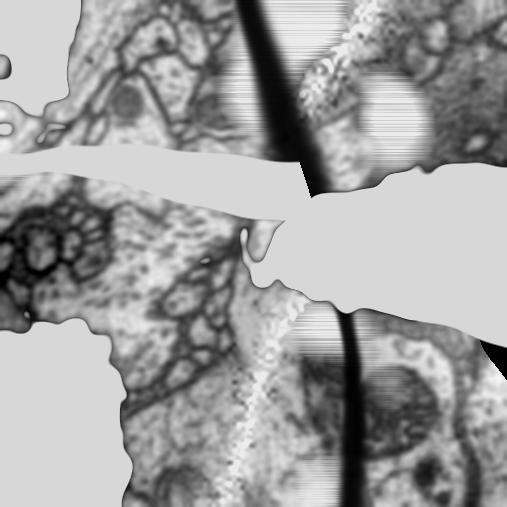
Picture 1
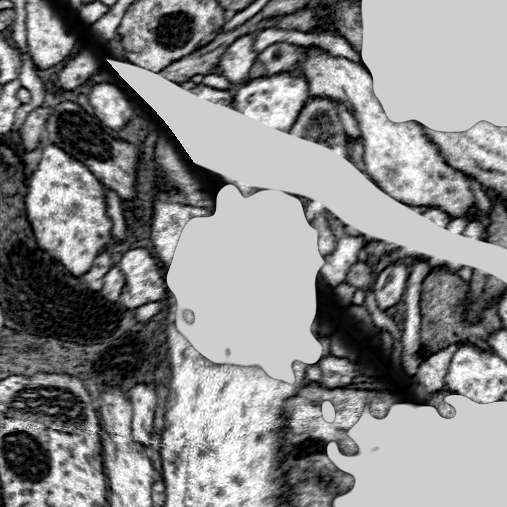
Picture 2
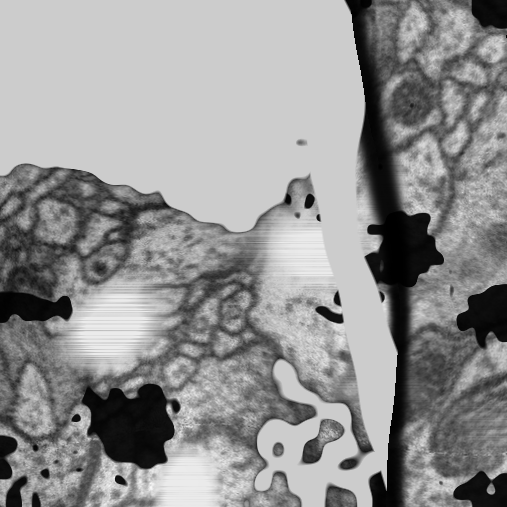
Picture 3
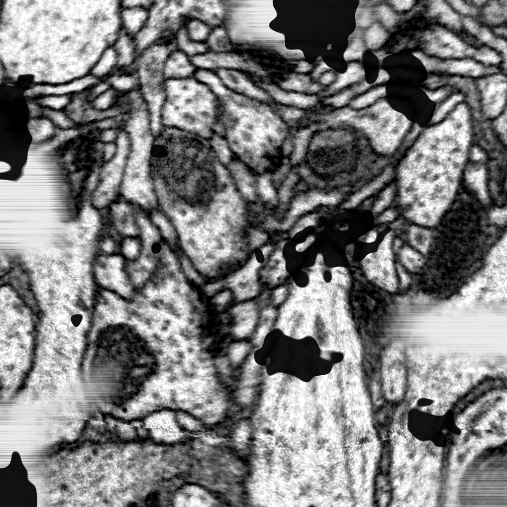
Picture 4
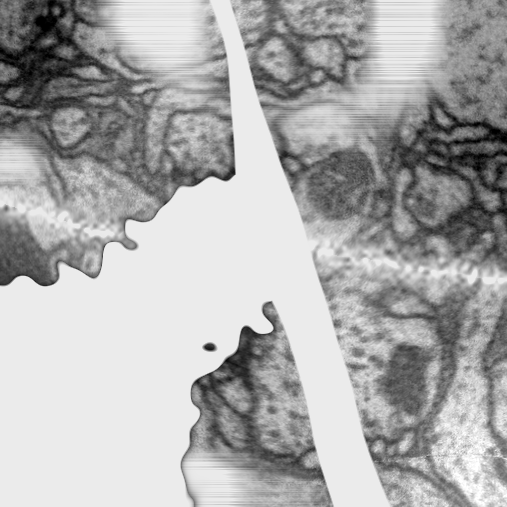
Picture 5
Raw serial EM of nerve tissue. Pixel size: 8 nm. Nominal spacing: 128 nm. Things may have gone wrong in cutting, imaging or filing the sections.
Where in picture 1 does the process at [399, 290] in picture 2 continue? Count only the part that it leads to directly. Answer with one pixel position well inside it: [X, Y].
[40, 247]

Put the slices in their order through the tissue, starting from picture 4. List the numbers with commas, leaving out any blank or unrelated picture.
4, 5, 2, 1, 3

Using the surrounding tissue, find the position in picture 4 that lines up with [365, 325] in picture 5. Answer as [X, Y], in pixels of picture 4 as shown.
[151, 302]

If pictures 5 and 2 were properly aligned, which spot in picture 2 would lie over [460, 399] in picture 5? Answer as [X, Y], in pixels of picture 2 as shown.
[436, 391]

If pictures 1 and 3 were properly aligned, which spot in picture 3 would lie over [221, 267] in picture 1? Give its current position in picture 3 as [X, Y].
[239, 274]

